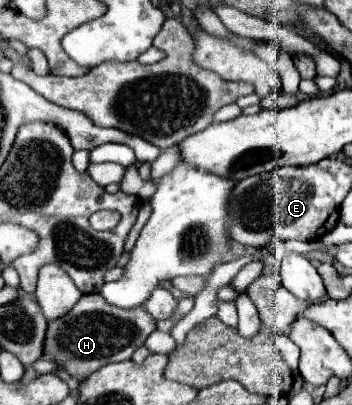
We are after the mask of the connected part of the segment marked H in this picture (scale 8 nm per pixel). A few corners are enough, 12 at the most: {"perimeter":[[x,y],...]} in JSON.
{"perimeter":[[84,294],[42,358],[82,382],[130,360],[156,320]]}

